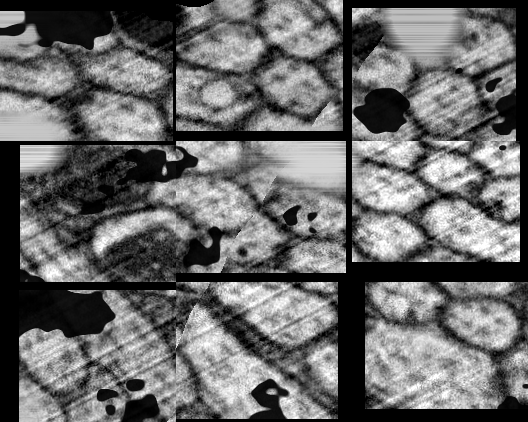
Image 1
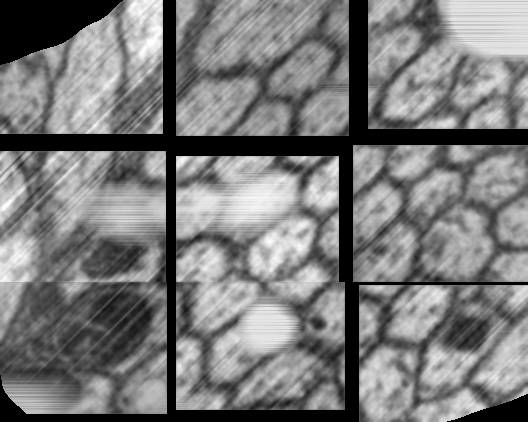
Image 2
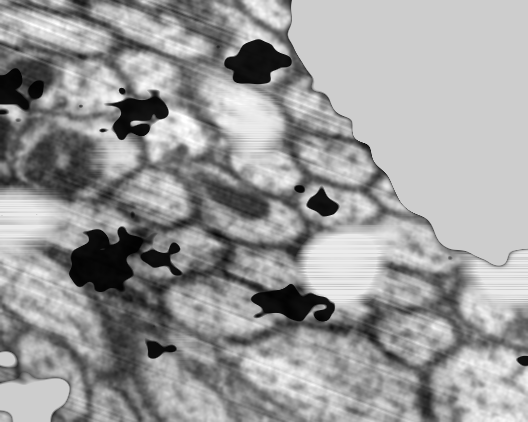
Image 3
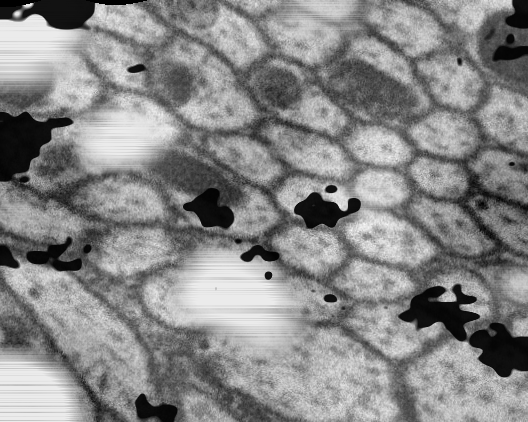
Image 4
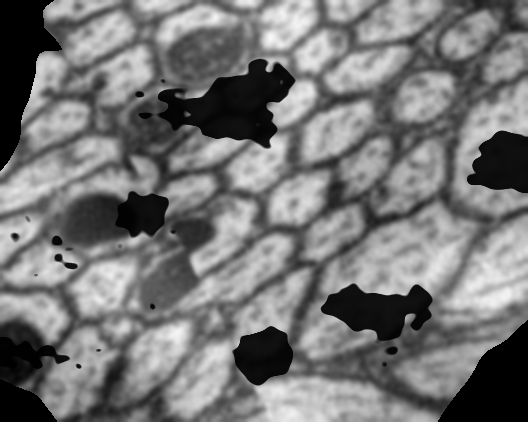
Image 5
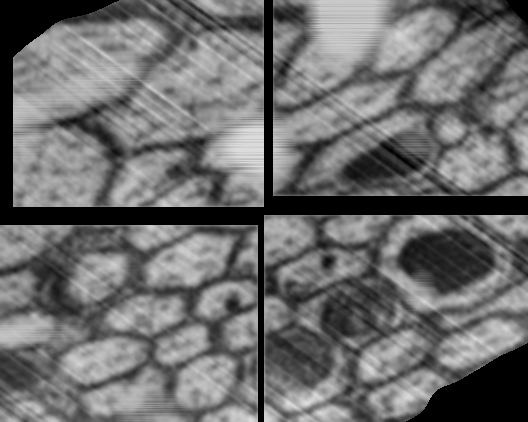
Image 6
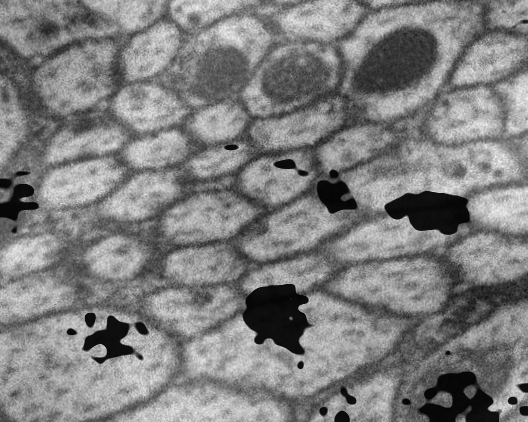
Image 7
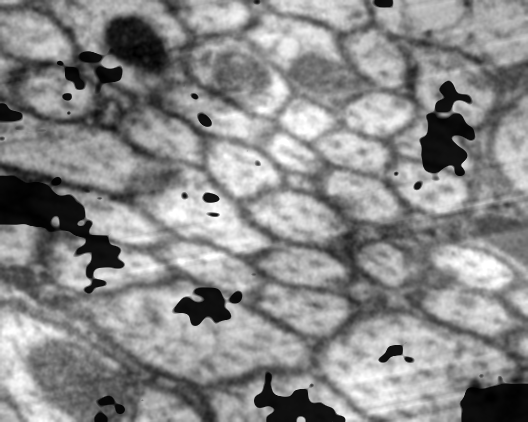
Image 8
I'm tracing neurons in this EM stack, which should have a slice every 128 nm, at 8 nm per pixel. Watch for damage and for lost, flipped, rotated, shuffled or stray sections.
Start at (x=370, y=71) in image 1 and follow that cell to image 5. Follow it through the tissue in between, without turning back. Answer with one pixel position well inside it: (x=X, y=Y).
(x=112, y=83)

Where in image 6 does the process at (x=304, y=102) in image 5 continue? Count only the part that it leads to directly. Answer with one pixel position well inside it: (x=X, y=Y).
(x=215, y=302)

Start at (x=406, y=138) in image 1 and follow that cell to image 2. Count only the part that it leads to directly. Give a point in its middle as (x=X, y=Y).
(x=375, y=271)

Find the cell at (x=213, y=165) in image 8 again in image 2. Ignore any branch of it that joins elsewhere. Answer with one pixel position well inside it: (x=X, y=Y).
(x=330, y=183)

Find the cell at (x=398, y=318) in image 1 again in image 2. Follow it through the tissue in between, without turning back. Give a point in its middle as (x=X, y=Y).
(x=305, y=69)

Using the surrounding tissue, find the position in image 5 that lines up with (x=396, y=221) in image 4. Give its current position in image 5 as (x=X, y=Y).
(x=343, y=99)

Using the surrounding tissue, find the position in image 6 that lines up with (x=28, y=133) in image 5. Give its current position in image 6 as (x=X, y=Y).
(x=479, y=360)

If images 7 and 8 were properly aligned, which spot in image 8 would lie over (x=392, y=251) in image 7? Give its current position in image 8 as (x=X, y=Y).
(x=132, y=241)

